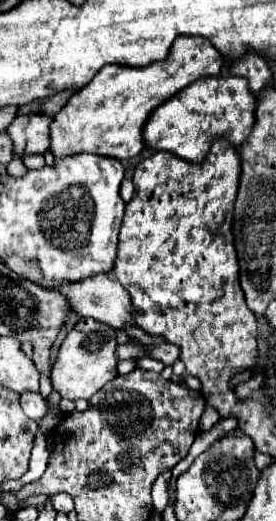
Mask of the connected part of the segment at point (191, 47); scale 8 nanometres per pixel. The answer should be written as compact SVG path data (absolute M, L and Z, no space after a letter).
M177 36L169 56L161 62L153 62L143 68L119 64L101 68L97 76L85 88L77 90L55 116L55 122L51 124L51 152L55 158L77 152L113 156L119 160L137 156L145 146L143 128L153 110L193 80L219 76L223 62L225 58L217 52L217 48L213 48L213 44L209 44L209 40L201 36Z

